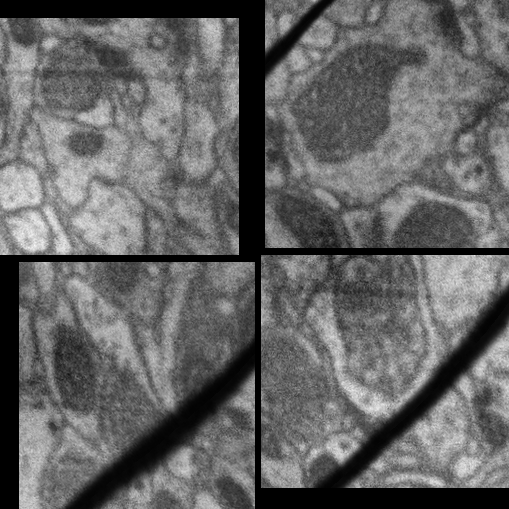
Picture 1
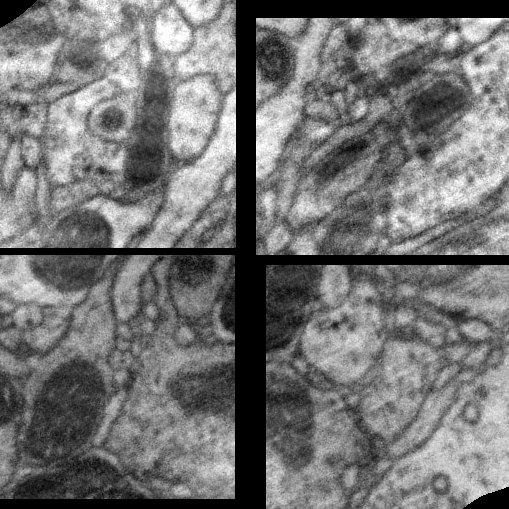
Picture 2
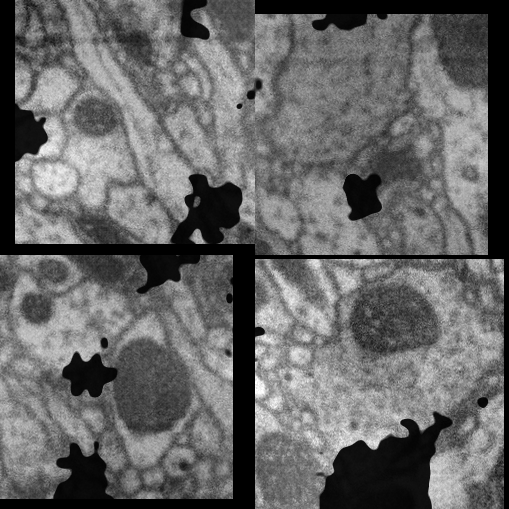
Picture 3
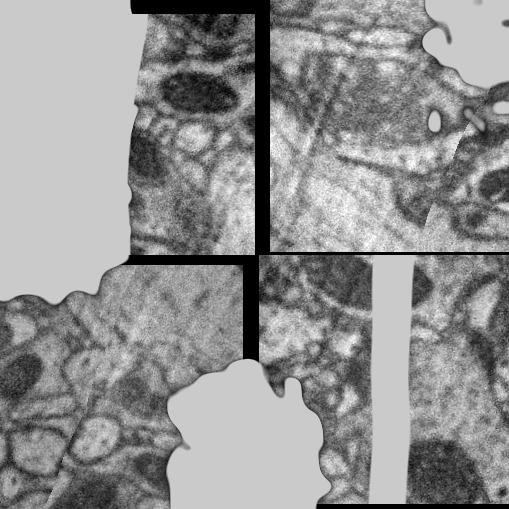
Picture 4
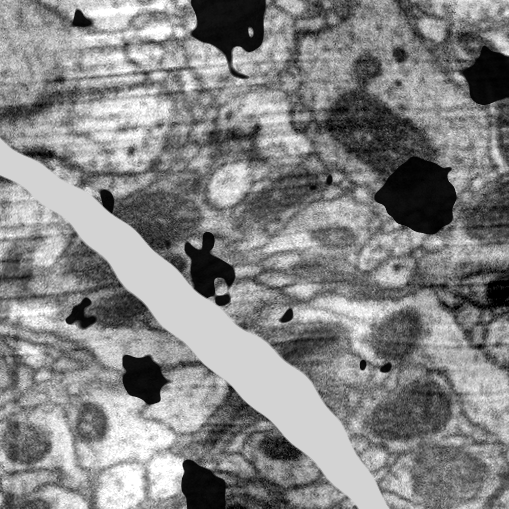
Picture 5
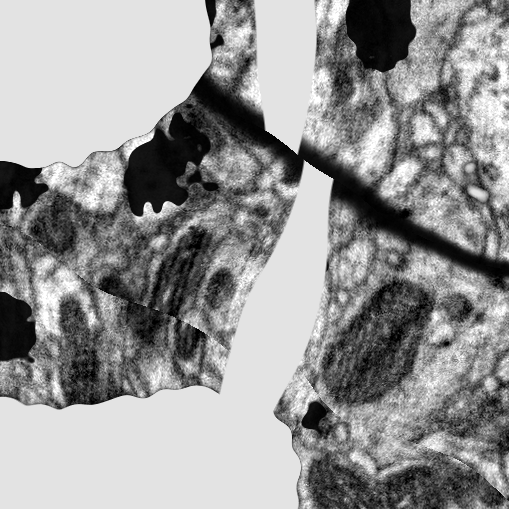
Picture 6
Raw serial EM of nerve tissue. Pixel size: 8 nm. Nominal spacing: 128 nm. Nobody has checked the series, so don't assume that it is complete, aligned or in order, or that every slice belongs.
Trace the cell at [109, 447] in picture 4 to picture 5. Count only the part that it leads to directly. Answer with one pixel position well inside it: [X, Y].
[169, 473]

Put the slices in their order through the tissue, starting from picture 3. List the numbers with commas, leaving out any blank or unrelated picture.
3, 2, 5, 6, 1, 4

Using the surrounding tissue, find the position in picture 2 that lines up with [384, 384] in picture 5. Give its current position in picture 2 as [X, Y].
[55, 205]

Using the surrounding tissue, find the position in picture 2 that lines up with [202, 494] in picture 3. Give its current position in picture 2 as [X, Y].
[8, 353]

